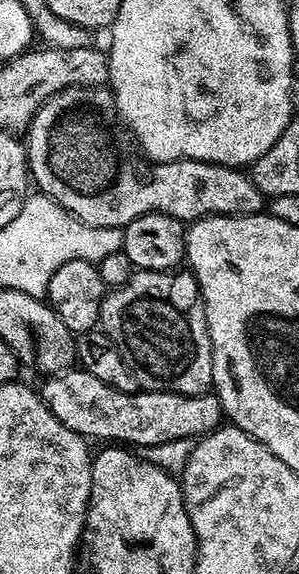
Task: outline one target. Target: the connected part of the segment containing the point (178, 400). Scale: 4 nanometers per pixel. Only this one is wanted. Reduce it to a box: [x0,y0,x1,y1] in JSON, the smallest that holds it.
[39,369,223,449]

